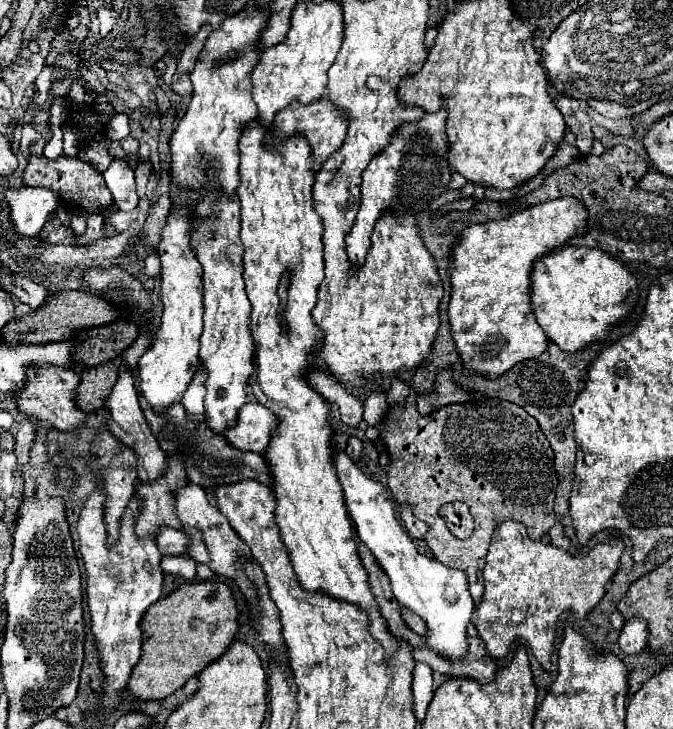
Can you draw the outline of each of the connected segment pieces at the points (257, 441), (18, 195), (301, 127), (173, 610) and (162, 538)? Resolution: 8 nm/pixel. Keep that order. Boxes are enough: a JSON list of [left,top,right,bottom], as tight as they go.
[[225,403,279,453],[3,187,59,237],[271,95,349,171],[127,579,237,701],[157,525,191,555]]

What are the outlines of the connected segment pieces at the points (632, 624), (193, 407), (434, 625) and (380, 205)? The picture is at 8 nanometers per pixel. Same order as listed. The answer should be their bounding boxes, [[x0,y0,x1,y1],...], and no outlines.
[[619,617,649,653],[183,365,205,421],[333,453,475,659],[345,105,451,267]]

